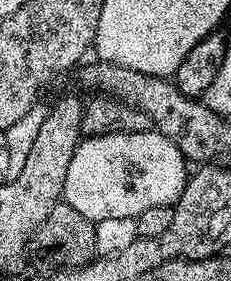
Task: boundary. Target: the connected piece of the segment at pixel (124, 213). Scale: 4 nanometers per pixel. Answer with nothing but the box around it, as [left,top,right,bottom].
[63,128,190,224]

